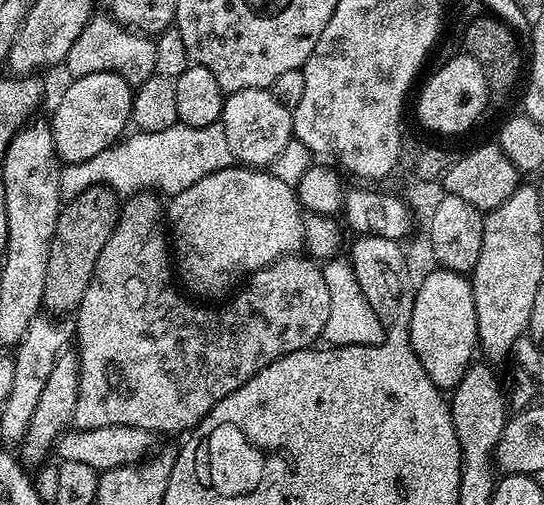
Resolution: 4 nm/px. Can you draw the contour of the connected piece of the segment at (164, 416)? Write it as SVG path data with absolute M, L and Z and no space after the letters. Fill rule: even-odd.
M145 191L132 194L121 204L120 218L116 221L110 239L106 239L106 247L102 247L102 255L98 255L94 275L82 295L80 306L74 310L74 318L76 317L74 349L80 359L80 378L78 379L78 395L74 403L72 425L77 429L125 425L126 427L148 429L153 435L160 435L160 433L187 434L200 424L200 420L215 405L222 403L222 399L226 399L226 395L238 391L238 387L242 387L242 383L246 383L254 375L258 375L258 371L262 371L270 363L274 363L294 351L302 351L315 346L323 338L326 319L330 316L330 290L326 287L323 268L315 260L304 255L280 257L277 261L272 261L266 267L262 267L257 273L251 274L239 286L240 294L229 305L224 305L221 309L203 309L200 305L191 305L187 301L189 298L181 292L178 285L178 290L176 290L176 285L172 282L174 265L170 260L170 237L166 232L166 217L162 212L162 201L160 205L159 199L161 200L155 192Z

